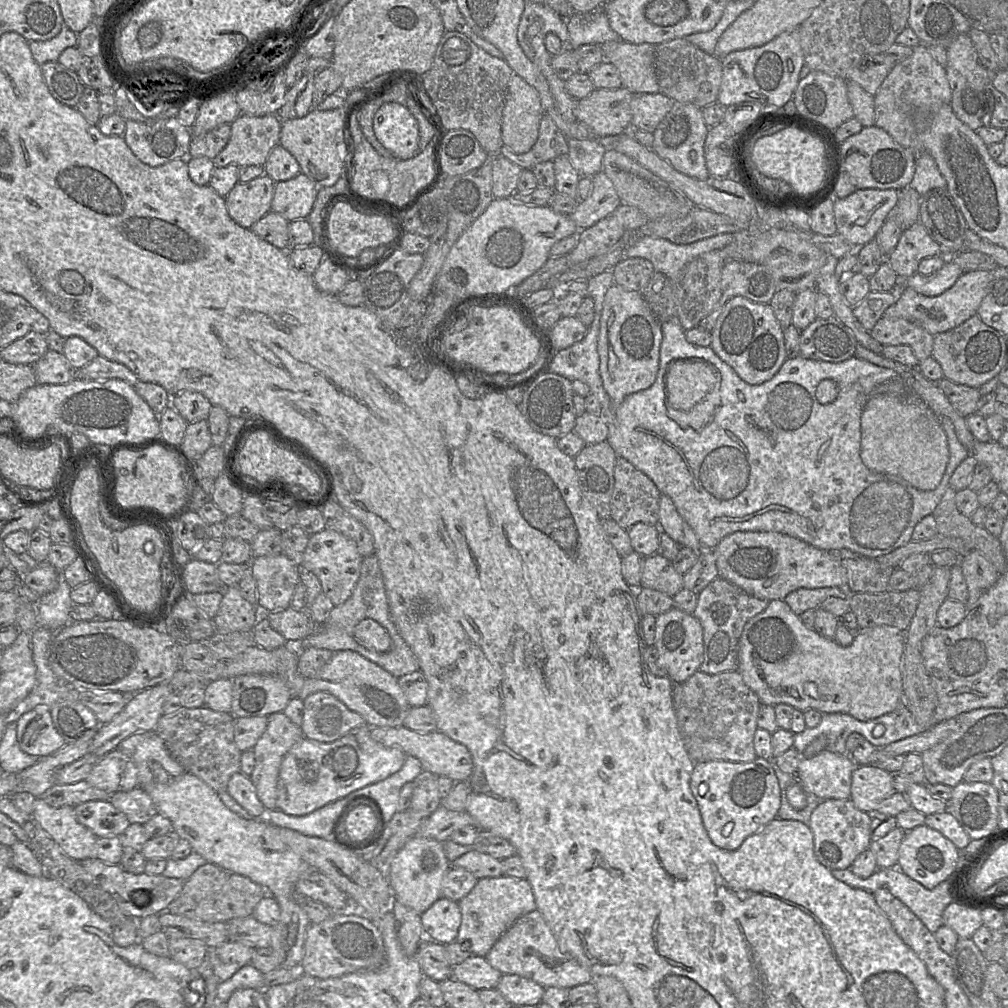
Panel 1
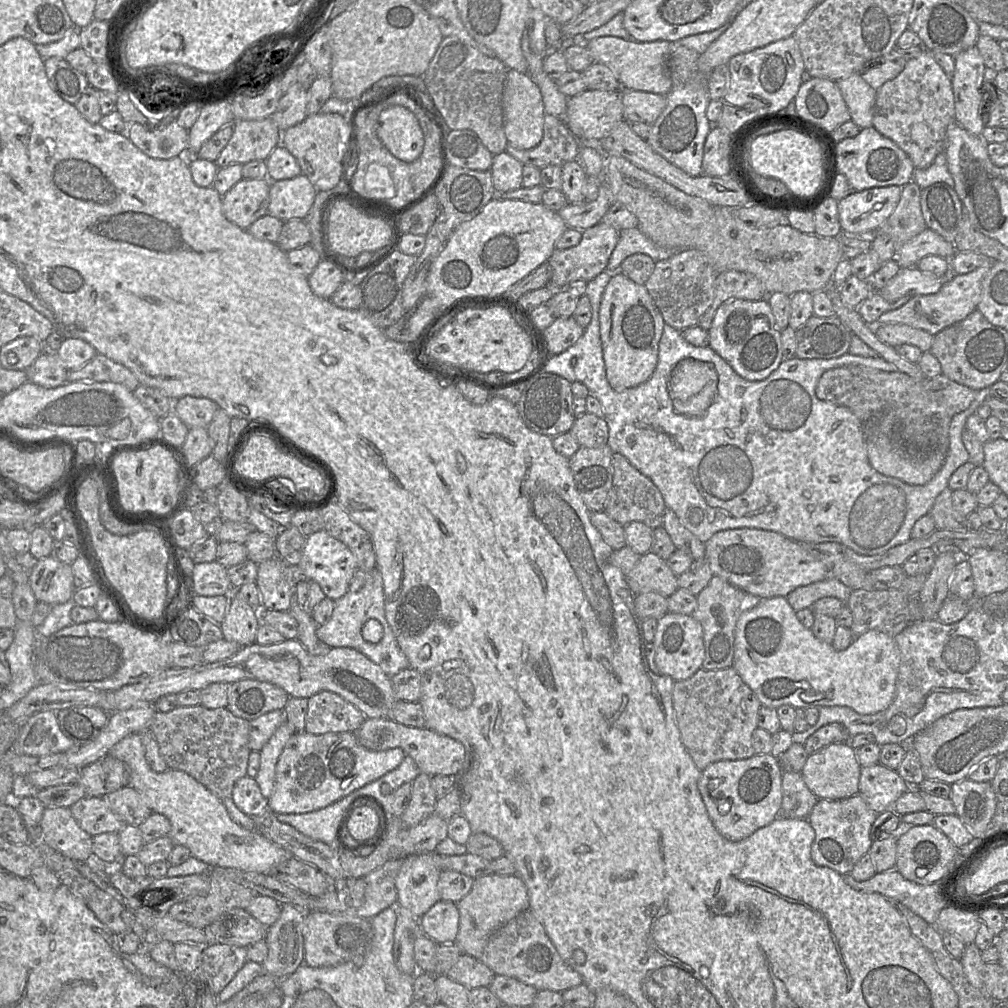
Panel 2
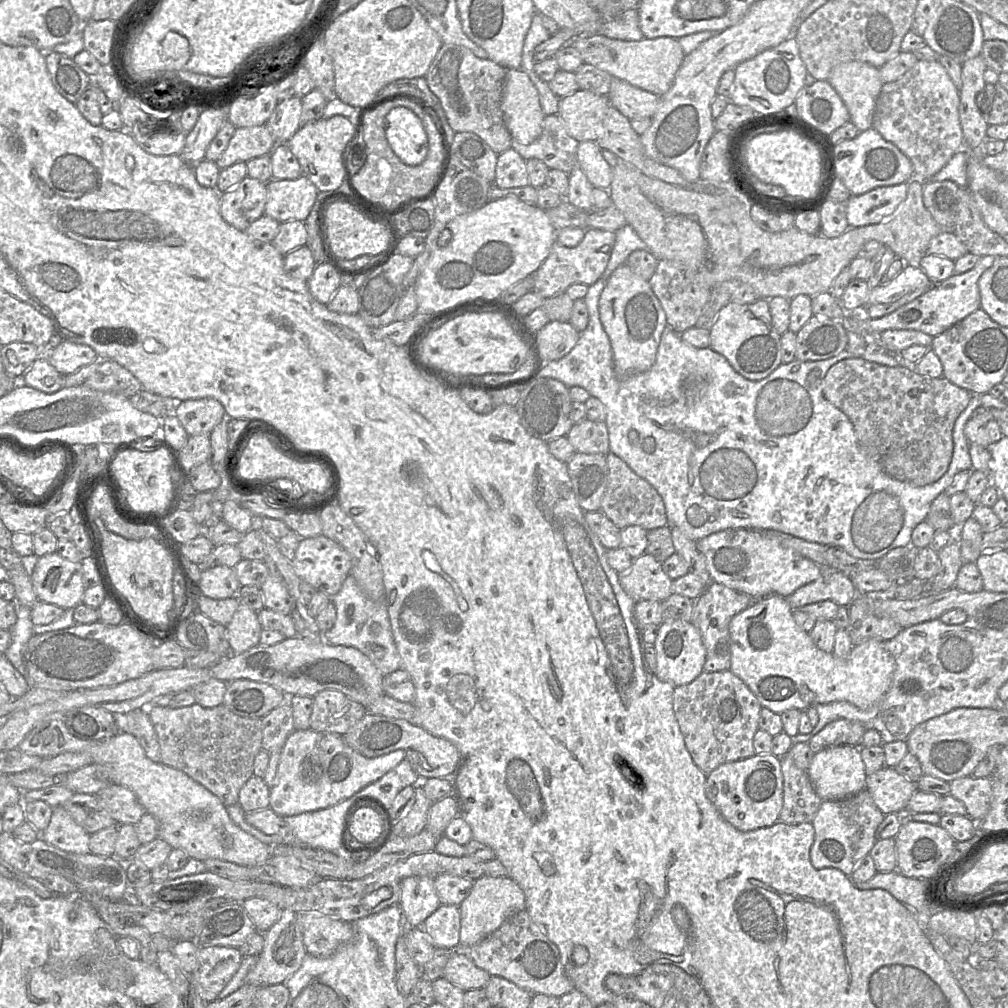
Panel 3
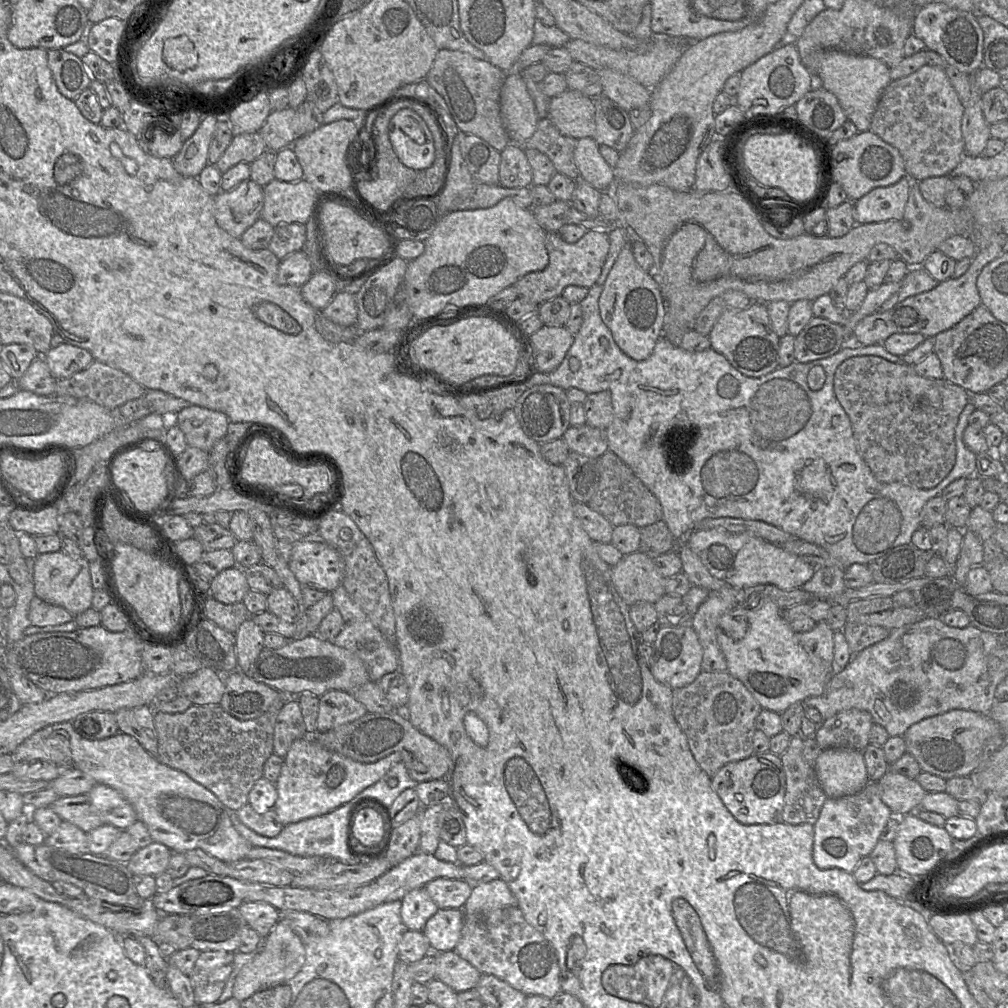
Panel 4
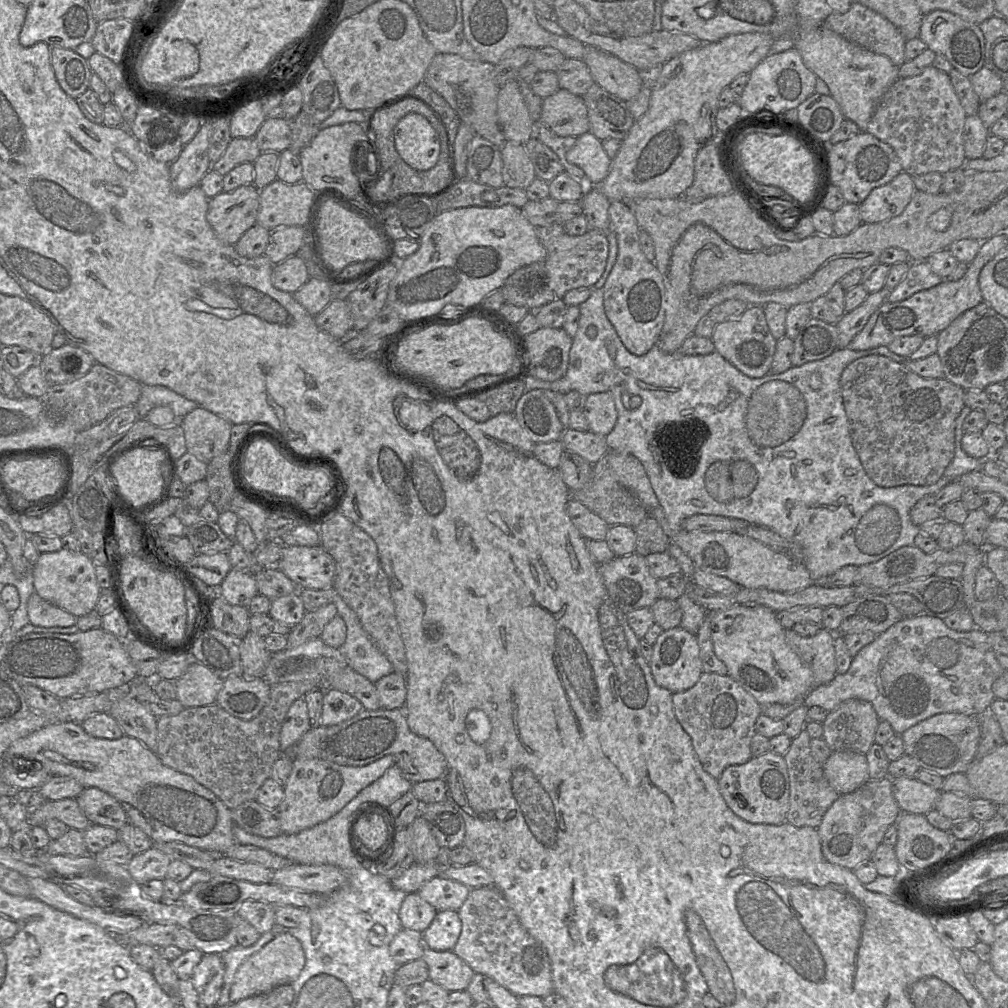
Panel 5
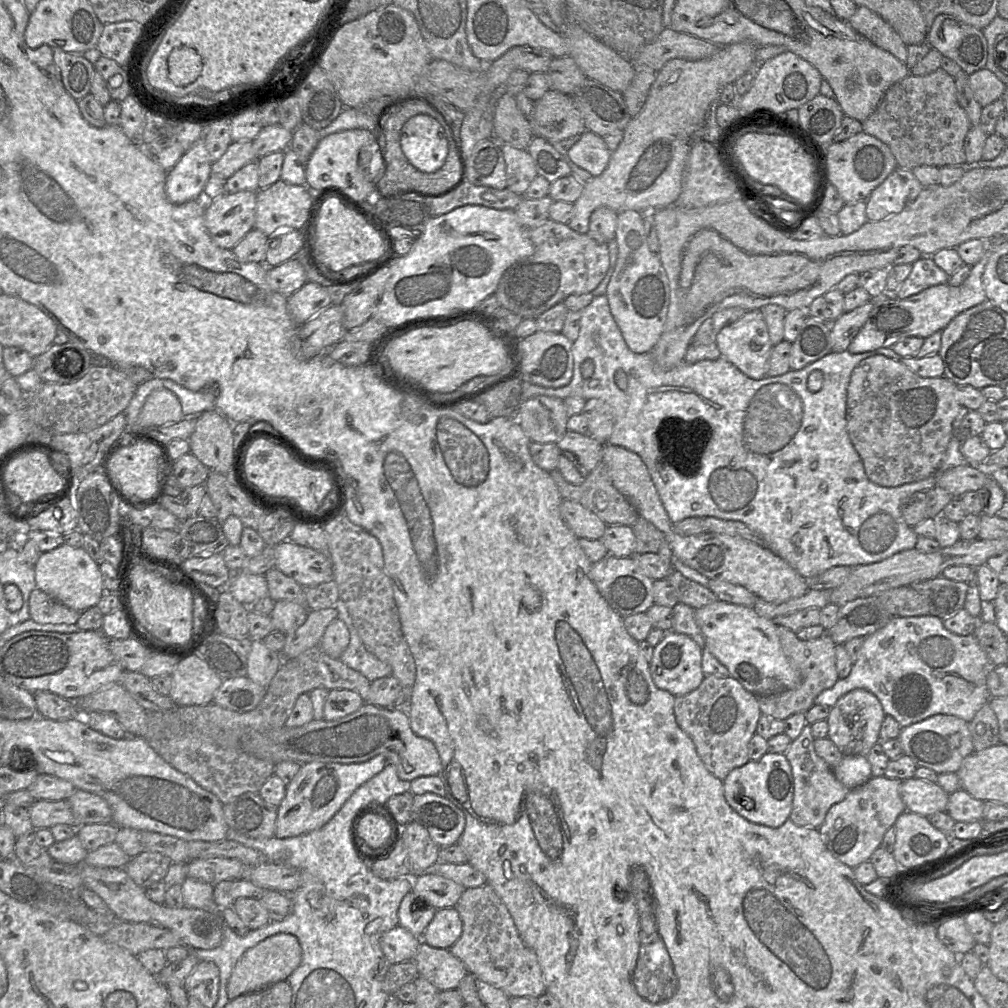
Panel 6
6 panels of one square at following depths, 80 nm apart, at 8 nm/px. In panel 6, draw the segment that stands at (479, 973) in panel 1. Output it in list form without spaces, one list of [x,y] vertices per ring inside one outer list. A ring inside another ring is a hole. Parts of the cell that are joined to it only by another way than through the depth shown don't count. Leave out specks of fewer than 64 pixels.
[[[421,940],[413,958],[419,977],[428,980],[438,990],[456,989],[468,973],[461,960],[449,949],[434,948]]]

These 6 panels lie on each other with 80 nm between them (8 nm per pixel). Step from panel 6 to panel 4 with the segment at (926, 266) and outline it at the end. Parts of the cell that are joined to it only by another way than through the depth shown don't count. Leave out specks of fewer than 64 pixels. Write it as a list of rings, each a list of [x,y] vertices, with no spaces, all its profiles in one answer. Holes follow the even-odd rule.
[[[909,267],[900,290],[887,299],[878,311],[888,311],[908,297],[934,289],[938,283],[923,267]]]

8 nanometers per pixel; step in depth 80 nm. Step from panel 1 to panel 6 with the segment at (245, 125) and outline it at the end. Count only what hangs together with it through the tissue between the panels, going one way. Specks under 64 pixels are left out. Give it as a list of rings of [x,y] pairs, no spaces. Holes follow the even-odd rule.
[[[232,141],[221,158],[212,163],[211,175],[227,180],[252,161],[257,161],[252,141]]]

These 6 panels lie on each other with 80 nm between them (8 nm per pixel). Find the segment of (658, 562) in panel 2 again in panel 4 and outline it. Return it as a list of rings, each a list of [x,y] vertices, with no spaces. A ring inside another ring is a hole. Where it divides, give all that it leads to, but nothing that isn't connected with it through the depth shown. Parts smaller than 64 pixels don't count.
[[[640,551],[623,555],[621,560],[612,566],[611,578],[615,590],[629,607],[640,601],[655,604],[656,601],[666,594],[666,578],[659,574],[653,559]]]

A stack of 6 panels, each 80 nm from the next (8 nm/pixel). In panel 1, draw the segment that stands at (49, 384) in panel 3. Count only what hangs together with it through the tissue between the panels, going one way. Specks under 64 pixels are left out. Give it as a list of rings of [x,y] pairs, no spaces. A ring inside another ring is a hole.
[[[48,350],[33,365],[37,384],[66,384],[75,378],[75,370],[63,353]]]

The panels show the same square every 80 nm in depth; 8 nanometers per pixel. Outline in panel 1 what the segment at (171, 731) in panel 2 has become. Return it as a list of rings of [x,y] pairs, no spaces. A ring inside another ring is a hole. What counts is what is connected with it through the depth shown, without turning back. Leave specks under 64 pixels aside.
[[[207,706],[182,707],[175,713],[162,715],[154,731],[185,772],[198,777],[218,793],[226,791],[230,777],[240,771],[242,752],[234,741],[233,721],[231,713],[214,711]]]

